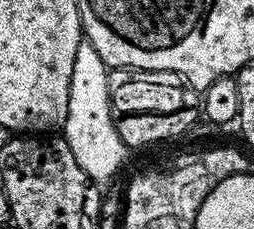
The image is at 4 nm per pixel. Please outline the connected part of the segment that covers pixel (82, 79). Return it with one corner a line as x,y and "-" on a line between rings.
85,38
76,50
76,62
72,62
64,138
76,162
80,162
80,166
95,182
112,179
128,155
126,143
120,138
110,113
110,78
107,66

